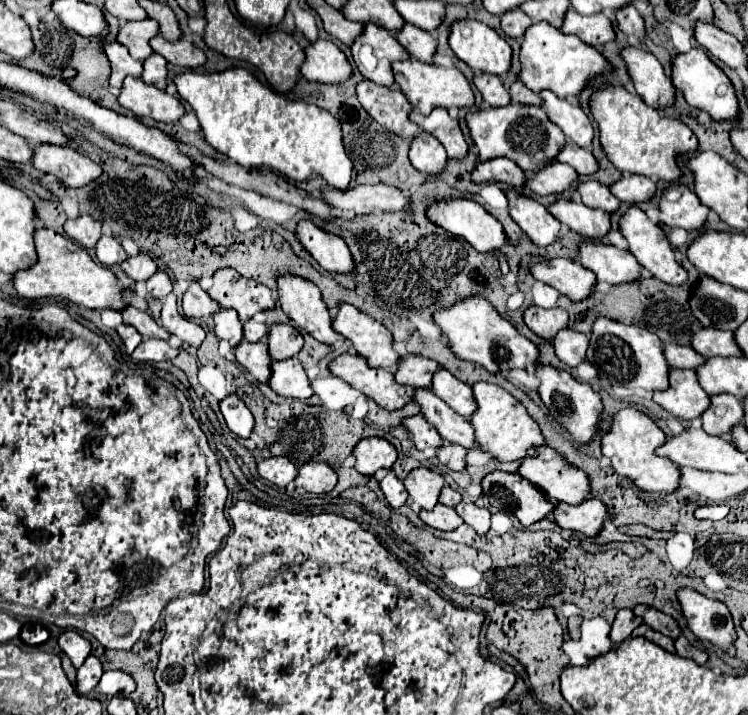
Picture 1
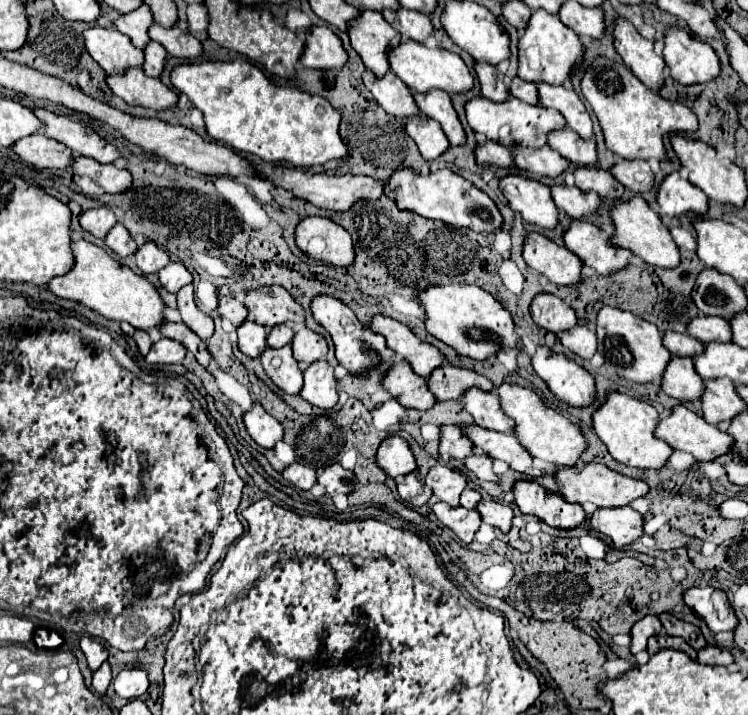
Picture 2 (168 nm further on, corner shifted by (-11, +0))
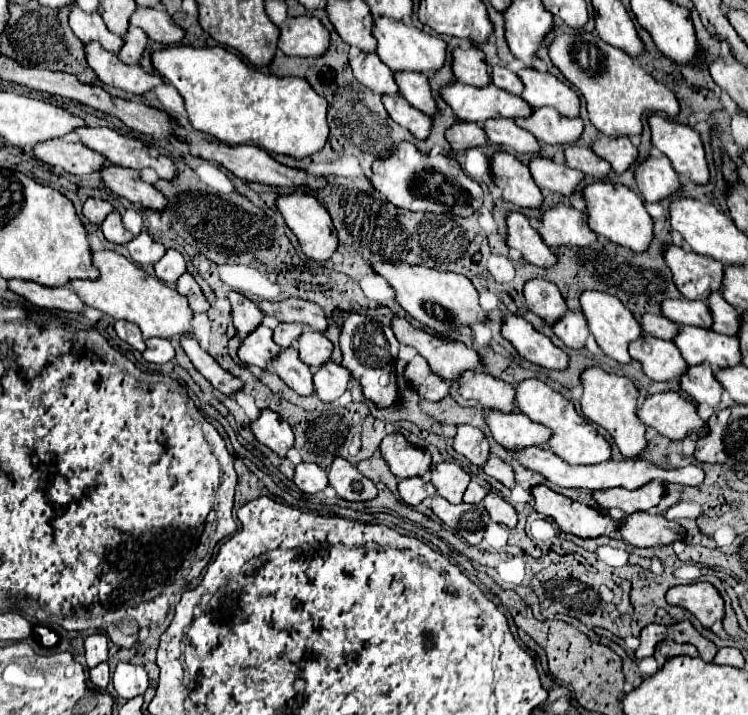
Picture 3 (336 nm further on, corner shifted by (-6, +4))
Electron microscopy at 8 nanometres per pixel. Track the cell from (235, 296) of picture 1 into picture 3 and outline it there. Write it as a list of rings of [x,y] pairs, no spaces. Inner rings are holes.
[[[288,298],[280,302],[264,300],[258,306],[264,310],[266,316],[274,316],[280,322],[300,322],[318,332],[326,332],[328,328],[326,312],[318,304],[308,302],[308,300],[300,300],[300,298]]]

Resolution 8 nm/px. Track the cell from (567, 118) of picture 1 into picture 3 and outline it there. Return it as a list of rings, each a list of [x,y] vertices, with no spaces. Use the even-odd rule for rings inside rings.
[[[522,68],[516,76],[524,84],[524,92],[520,94],[532,108],[534,106],[554,106],[560,114],[578,116],[578,94],[560,82],[550,72],[540,72],[534,68]]]

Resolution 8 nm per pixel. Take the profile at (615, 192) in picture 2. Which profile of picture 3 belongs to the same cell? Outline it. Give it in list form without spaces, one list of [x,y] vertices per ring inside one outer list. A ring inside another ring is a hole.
[[[566,146],[564,156],[568,166],[594,178],[604,178],[610,172],[610,164],[600,156],[596,156],[588,146]]]

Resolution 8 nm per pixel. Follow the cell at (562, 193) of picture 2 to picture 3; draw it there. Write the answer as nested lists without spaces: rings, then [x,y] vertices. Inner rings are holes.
[[[532,156],[528,168],[530,168],[536,184],[542,190],[546,188],[550,192],[558,192],[558,194],[568,196],[578,186],[582,186],[584,174],[580,170],[574,170],[574,168],[570,168],[566,164],[558,164],[552,158]]]

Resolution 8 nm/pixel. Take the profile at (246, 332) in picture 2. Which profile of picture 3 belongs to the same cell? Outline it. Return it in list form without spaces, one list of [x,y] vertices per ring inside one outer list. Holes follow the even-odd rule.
[[[258,326],[254,334],[246,336],[238,350],[238,358],[246,364],[254,364],[262,370],[268,368],[268,364],[280,354],[280,346],[272,340],[272,330],[266,326]]]

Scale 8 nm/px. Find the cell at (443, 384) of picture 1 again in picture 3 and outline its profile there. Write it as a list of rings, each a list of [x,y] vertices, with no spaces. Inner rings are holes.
[[[498,410],[486,412],[486,422],[492,436],[506,450],[524,450],[528,446],[546,446],[552,438],[550,428],[532,422],[526,414],[502,414]]]

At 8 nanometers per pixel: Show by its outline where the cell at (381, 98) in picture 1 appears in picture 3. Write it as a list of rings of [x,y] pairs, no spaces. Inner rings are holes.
[[[360,52],[358,56],[350,58],[350,66],[352,66],[358,82],[364,84],[366,88],[370,88],[378,94],[398,94],[394,76],[392,76],[390,68],[386,68],[384,62],[378,58],[378,54]]]

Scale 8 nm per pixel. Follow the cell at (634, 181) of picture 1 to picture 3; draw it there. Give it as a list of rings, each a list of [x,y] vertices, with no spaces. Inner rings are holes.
[[[600,136],[596,142],[592,142],[590,148],[600,158],[608,160],[612,170],[618,172],[618,174],[622,174],[626,168],[630,168],[636,162],[636,158],[638,158],[638,150],[630,142],[628,136],[616,136],[616,138]]]

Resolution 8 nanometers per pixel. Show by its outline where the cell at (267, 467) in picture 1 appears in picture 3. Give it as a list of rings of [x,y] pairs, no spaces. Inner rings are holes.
[[[298,464],[294,474],[296,486],[306,494],[316,494],[328,486],[328,474],[318,464]]]

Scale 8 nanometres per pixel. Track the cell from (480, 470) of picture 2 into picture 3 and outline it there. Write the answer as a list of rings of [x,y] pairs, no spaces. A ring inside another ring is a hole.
[[[490,456],[490,462],[486,462],[484,466],[484,472],[488,476],[494,476],[496,480],[500,480],[504,486],[508,488],[514,488],[516,486],[516,480],[514,480],[514,470],[510,464],[506,464],[502,458],[498,456]]]

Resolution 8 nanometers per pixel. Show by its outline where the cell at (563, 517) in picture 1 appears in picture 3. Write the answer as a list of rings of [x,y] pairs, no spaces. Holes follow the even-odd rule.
[[[638,512],[632,516],[622,516],[620,534],[624,542],[638,548],[652,548],[658,544],[672,544],[682,540],[686,530],[678,522],[670,522],[660,514]]]

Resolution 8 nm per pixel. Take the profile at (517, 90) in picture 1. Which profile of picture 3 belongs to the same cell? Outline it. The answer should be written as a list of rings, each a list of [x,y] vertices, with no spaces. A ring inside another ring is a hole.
[[[492,66],[490,78],[492,78],[492,82],[494,82],[498,88],[508,90],[508,92],[512,92],[512,94],[516,94],[516,96],[522,94],[522,82],[520,82],[520,78],[518,78],[512,70],[502,68],[502,66]]]

